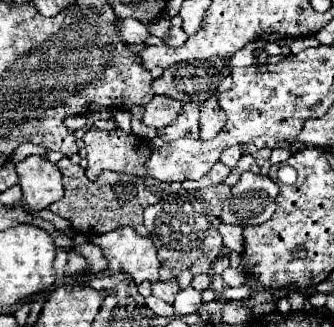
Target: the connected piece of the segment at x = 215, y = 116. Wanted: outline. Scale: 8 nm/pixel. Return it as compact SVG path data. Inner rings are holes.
M212 97L202 103L200 107L200 139L212 139L224 127L226 115L218 101Z

